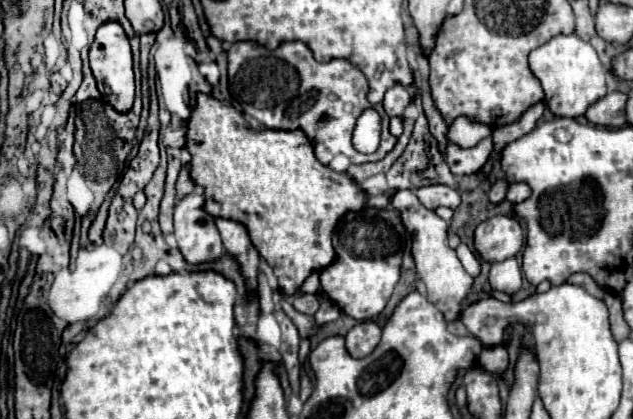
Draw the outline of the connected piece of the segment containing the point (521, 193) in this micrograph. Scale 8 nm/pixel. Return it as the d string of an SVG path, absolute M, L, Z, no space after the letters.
M511 183L509 191L507 191L507 199L511 203L519 203L523 199L527 199L531 195L531 189L525 183Z

